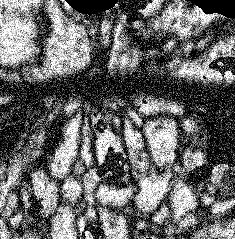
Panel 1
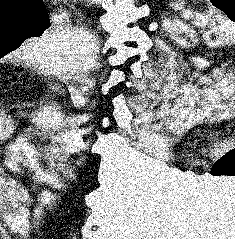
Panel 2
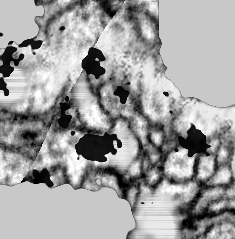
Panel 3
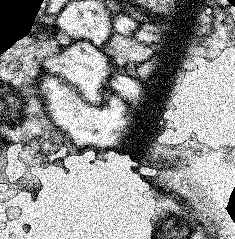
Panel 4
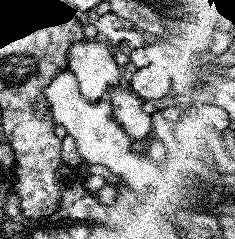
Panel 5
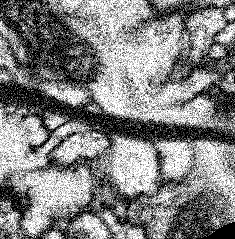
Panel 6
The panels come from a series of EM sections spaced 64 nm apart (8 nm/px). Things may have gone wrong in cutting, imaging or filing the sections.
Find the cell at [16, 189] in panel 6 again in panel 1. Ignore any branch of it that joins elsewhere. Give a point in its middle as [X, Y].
[162, 217]

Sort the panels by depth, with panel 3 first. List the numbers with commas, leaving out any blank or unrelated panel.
3, 4, 5, 6, 1, 2

